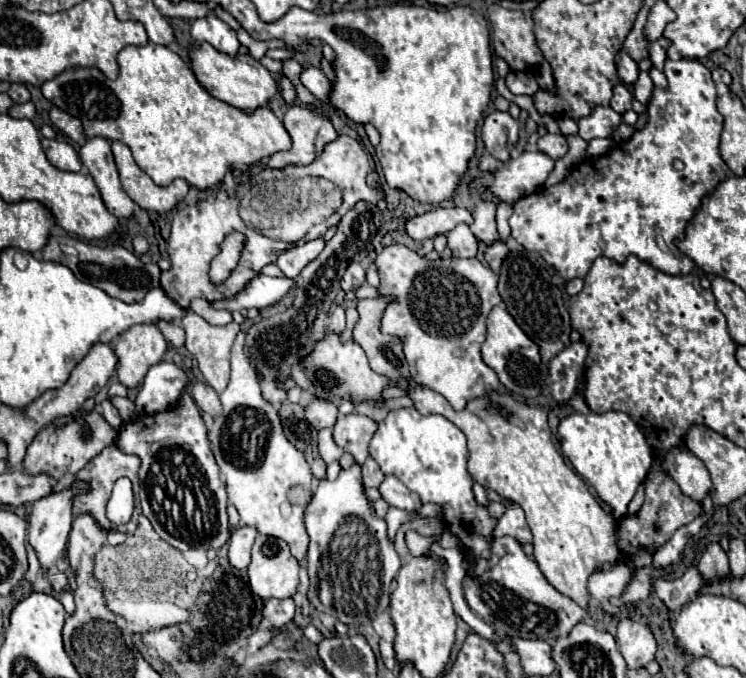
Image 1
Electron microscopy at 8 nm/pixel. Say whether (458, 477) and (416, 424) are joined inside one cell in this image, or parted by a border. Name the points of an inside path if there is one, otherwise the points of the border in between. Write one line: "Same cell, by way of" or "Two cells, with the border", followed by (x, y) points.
Same cell, by way of (443, 467)

